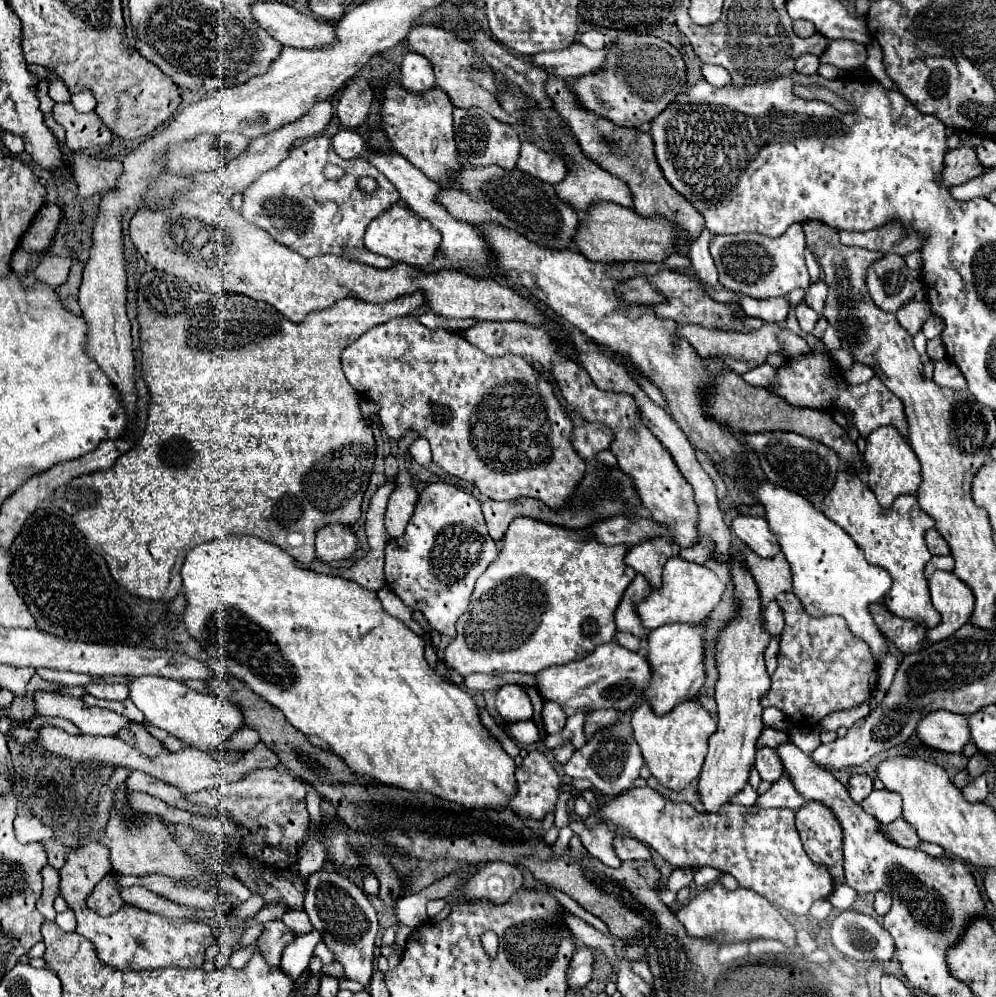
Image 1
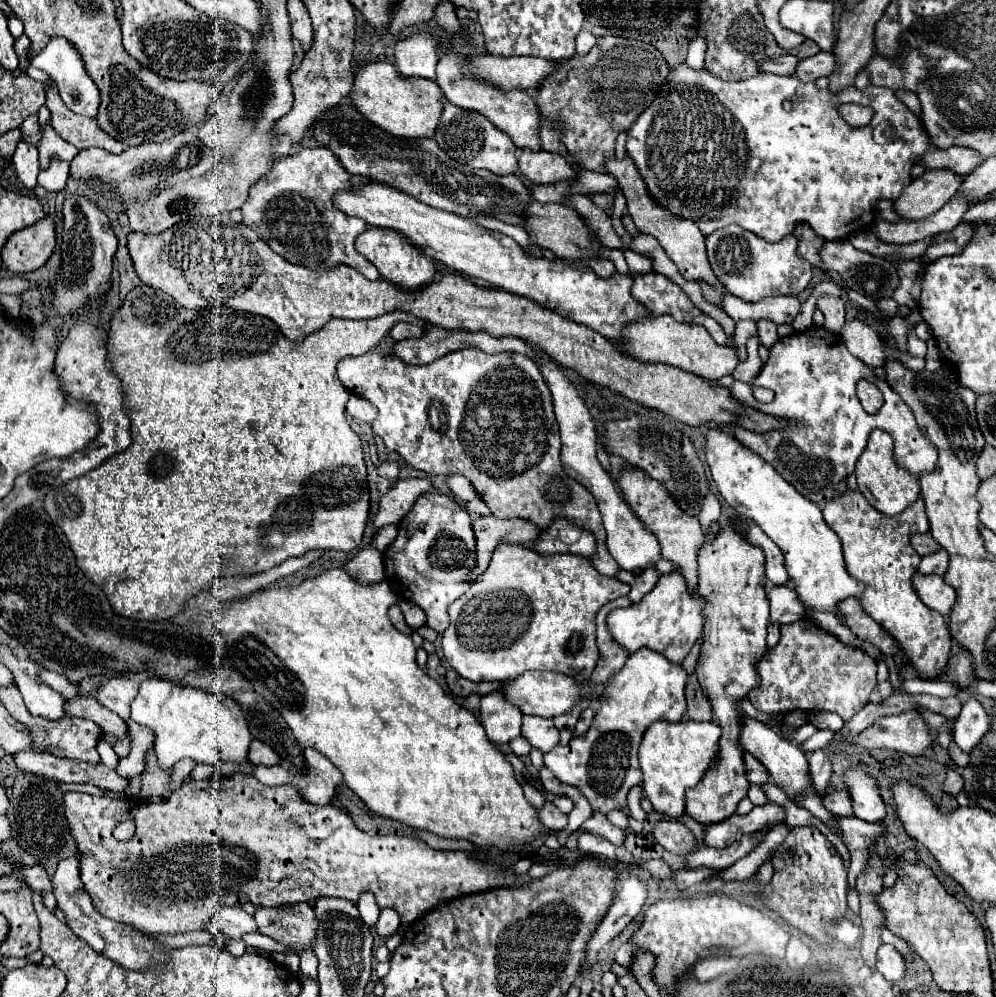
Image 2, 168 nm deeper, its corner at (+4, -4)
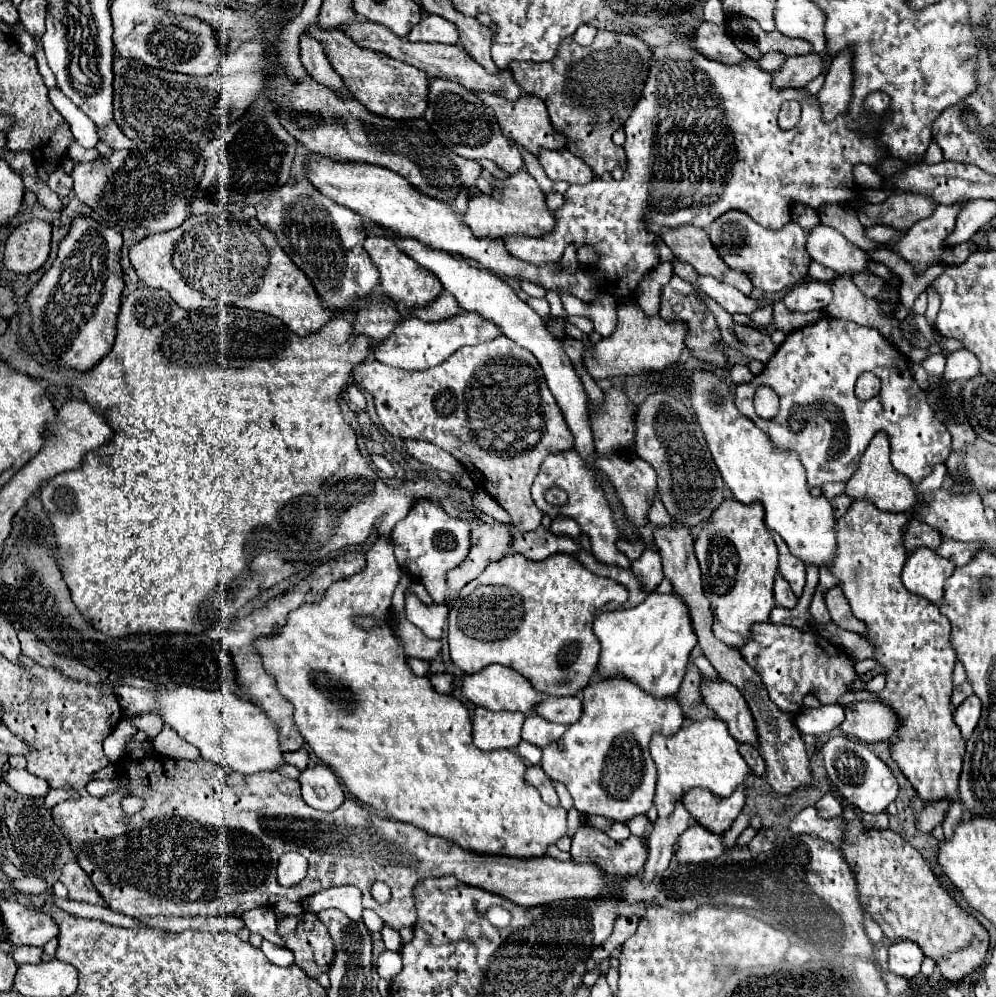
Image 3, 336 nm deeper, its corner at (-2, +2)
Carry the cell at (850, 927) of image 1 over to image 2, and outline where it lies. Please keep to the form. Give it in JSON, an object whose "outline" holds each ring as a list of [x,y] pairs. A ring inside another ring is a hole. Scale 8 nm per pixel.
{"outline":[[[880,945],[878,947],[876,969],[888,981],[898,981],[904,975],[904,959],[902,959],[902,955],[892,945]]]}

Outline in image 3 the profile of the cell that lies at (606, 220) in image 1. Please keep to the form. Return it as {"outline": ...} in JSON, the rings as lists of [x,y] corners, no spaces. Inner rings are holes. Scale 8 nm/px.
{"outline":[[[524,169],[502,179],[498,183],[490,183],[490,191],[474,191],[468,197],[468,209],[464,213],[464,223],[472,229],[476,237],[490,237],[500,239],[504,235],[530,235],[538,237],[552,231],[556,219],[544,201],[544,193],[540,191],[534,177],[530,177]]]}

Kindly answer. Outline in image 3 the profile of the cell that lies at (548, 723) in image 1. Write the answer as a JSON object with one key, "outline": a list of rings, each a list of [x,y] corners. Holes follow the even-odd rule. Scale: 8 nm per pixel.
{"outline":[[[530,713],[530,717],[526,717],[524,727],[522,727],[522,739],[536,747],[546,747],[552,741],[558,741],[564,731],[566,731],[566,725],[550,723],[550,721],[542,719],[540,715]]]}

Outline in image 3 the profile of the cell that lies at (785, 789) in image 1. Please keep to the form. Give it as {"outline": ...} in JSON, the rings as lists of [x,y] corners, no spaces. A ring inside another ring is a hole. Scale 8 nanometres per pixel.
{"outline":[[[700,825],[688,827],[674,845],[674,859],[678,863],[712,861],[724,853],[722,835],[714,835]]]}

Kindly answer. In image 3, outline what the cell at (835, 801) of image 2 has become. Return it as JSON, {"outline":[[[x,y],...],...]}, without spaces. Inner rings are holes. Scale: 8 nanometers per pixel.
{"outline":[[[826,793],[814,807],[818,809],[818,815],[822,819],[834,819],[834,817],[840,817],[842,815],[840,797],[836,797],[834,793]]]}

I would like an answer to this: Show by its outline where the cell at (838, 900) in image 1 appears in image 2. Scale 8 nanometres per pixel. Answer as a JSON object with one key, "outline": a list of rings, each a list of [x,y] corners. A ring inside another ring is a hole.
{"outline":[[[854,815],[838,819],[838,825],[842,829],[842,841],[846,843],[850,855],[852,855],[852,865],[848,869],[848,885],[854,889],[860,871],[866,867],[870,847],[880,837],[886,837],[888,831],[880,823],[872,825],[872,823],[866,823],[862,819],[856,819]]]}

